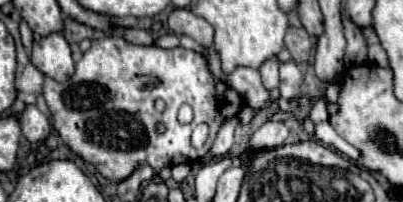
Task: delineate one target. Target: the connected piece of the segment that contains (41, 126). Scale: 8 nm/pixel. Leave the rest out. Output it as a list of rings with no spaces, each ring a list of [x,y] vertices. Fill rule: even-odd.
[[[28,105],[22,115],[20,115],[20,127],[22,127],[22,133],[24,137],[30,141],[30,143],[36,143],[36,141],[44,141],[48,135],[50,135],[50,123],[46,119],[46,115],[42,115],[38,111],[36,105]]]

